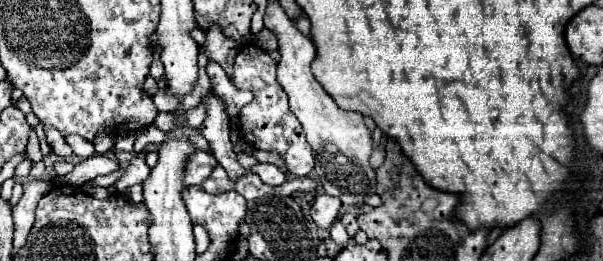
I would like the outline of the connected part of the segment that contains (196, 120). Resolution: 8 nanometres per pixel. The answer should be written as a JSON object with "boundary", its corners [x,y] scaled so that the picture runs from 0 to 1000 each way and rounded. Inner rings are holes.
{"boundary":[[[335,391],[328,414],[308,429],[308,475],[315,475],[318,490],[322,490],[322,483],[335,483],[338,452],[342,452],[342,406],[338,406],[338,391]]]}

